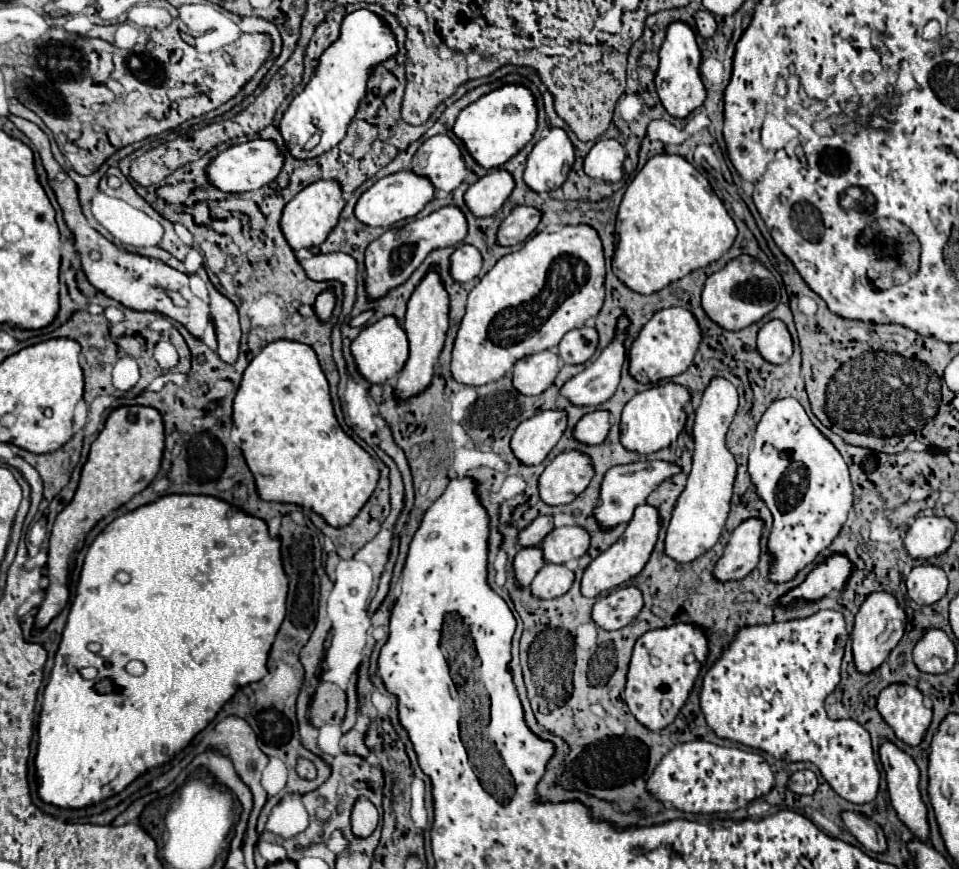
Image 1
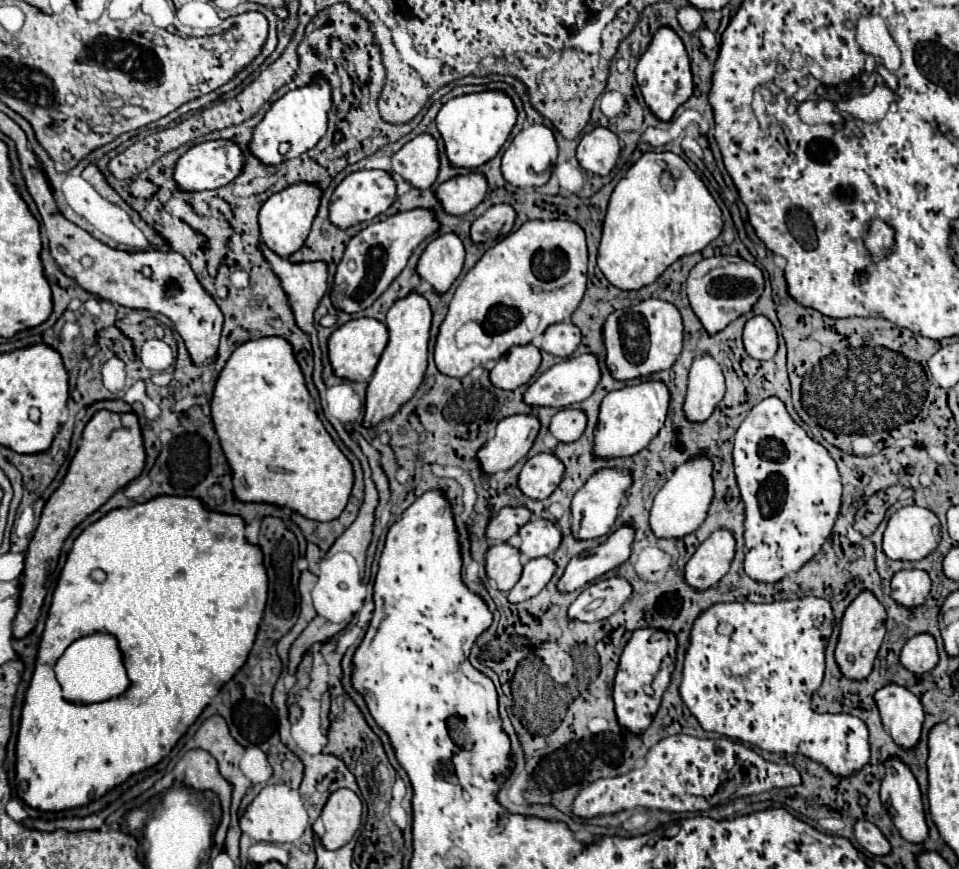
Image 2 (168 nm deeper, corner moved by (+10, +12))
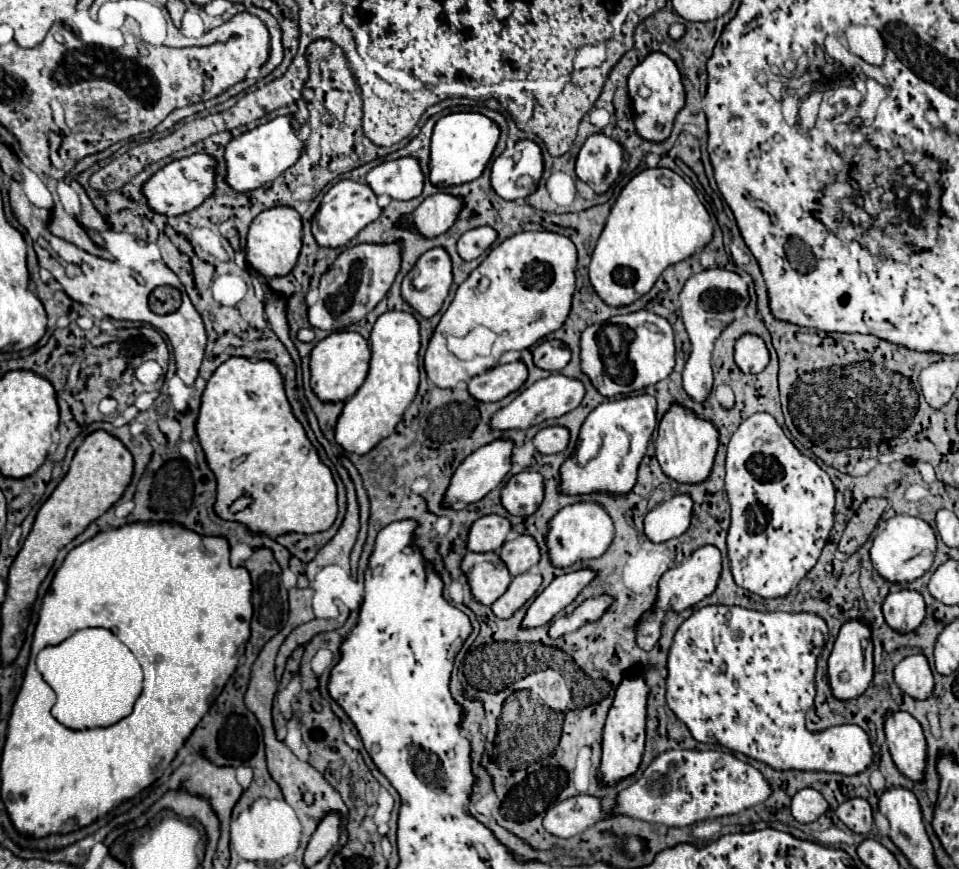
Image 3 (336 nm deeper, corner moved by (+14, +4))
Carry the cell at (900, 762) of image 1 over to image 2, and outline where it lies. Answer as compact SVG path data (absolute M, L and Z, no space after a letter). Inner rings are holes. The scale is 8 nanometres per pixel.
M896 757L886 759L884 763L886 769L886 777L882 779L882 789L880 789L880 799L882 805L886 807L894 827L900 831L900 835L910 841L910 843L924 843L928 837L928 825L924 819L924 807L922 807L922 795L916 783L916 777L912 775L912 771Z

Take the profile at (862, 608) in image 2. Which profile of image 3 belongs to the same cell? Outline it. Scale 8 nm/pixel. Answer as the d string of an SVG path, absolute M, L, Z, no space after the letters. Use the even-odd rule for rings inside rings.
M850 619L842 625L838 639L834 643L834 651L828 657L828 677L830 677L830 687L836 699L854 699L860 697L866 687L872 681L872 629L868 623L864 623L862 619ZM840 671L848 671L850 679L846 683L840 681Z

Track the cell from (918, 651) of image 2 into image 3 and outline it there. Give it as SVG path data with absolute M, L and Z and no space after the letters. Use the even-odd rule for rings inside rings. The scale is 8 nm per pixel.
M924 655L904 657L894 667L894 679L898 687L914 699L926 699L934 687L934 677Z

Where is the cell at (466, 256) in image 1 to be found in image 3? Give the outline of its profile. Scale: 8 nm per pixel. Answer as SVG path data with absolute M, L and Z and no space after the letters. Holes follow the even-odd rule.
M444 247L426 251L402 281L402 297L424 317L440 311L452 285L452 259Z

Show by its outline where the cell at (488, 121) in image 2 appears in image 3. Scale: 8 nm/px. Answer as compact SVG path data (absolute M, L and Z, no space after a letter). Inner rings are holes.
M448 113L434 125L430 151L430 181L434 185L460 185L474 181L486 169L500 139L498 125L482 113Z

